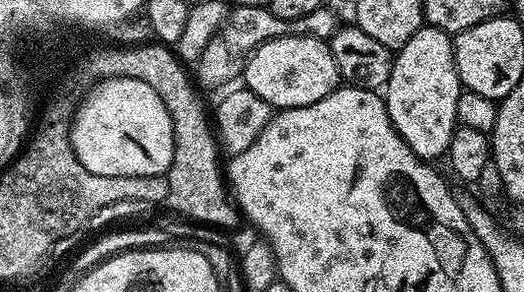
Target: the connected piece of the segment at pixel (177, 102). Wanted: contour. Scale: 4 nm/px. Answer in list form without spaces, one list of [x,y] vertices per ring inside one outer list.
[[[161,43],[154,45],[130,45],[127,49],[114,49],[110,55],[106,51],[89,52],[86,55],[86,73],[90,69],[98,69],[104,79],[107,77],[131,77],[148,83],[164,99],[164,107],[168,107],[168,115],[172,115],[172,127],[174,128],[174,159],[168,174],[170,182],[170,196],[168,205],[171,205],[178,213],[191,217],[194,221],[203,221],[206,225],[219,225],[222,229],[234,229],[240,222],[240,210],[228,188],[226,174],[224,172],[224,157],[220,152],[218,138],[212,124],[212,113],[202,102],[199,86],[185,64],[179,61],[177,52],[172,51],[171,46]]]

